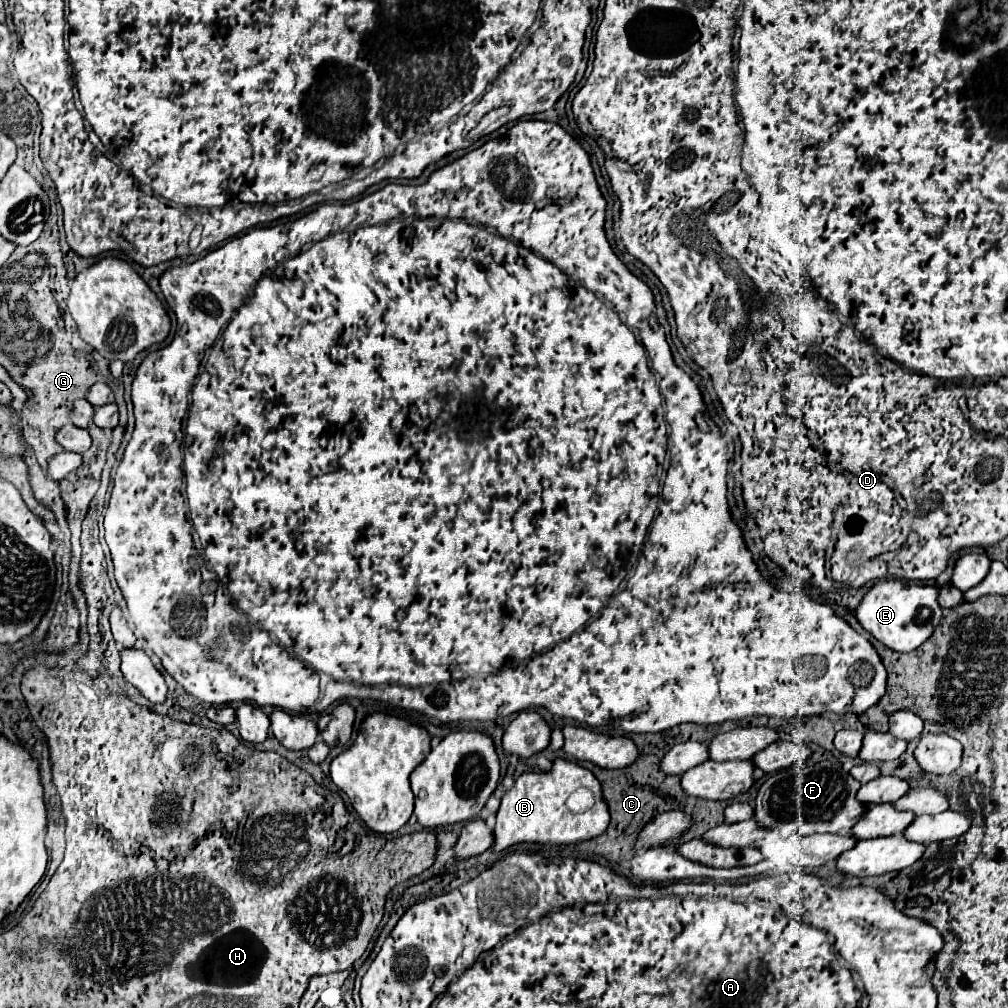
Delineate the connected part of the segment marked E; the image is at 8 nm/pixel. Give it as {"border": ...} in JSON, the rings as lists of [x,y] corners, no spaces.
{"border":[[[879,580],[861,600],[855,616],[861,626],[887,648],[895,652],[913,652],[933,634],[935,626],[941,622],[941,606],[937,600],[937,586],[921,586],[905,580]]]}

